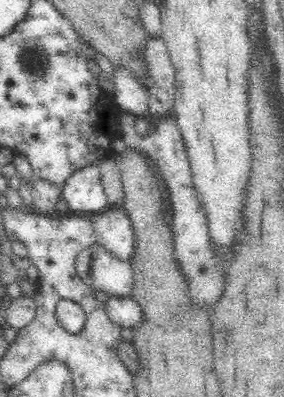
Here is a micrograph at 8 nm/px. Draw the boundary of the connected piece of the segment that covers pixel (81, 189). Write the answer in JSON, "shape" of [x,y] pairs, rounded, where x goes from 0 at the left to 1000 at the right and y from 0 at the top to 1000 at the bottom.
{"shape":[[[310,416],[254,436],[215,469],[211,496],[254,531],[359,534],[384,516],[363,474],[349,421]]]}

